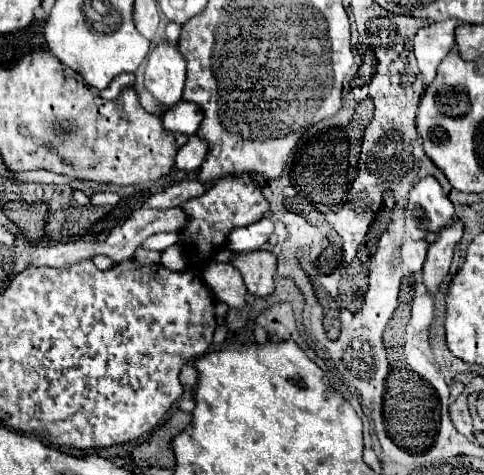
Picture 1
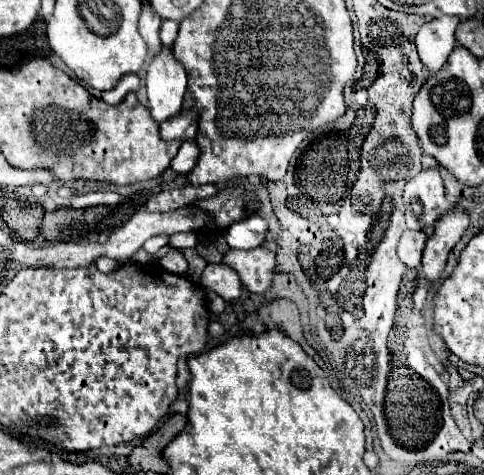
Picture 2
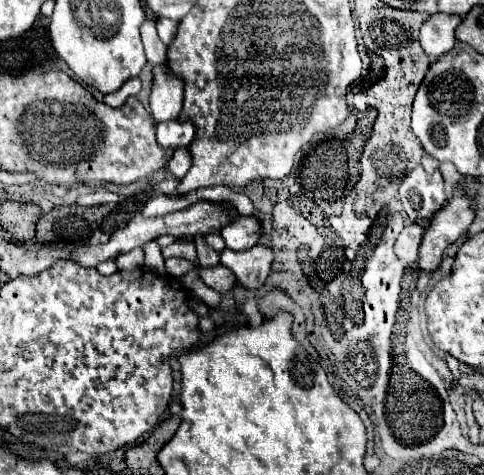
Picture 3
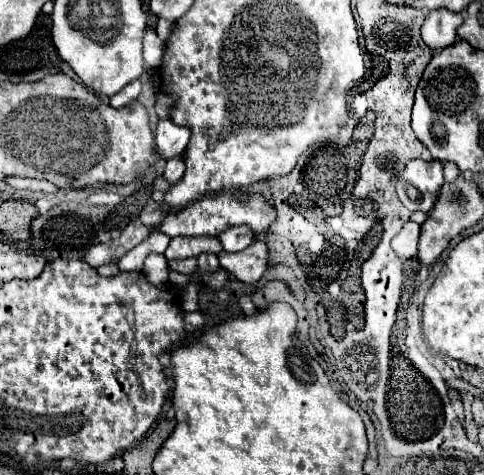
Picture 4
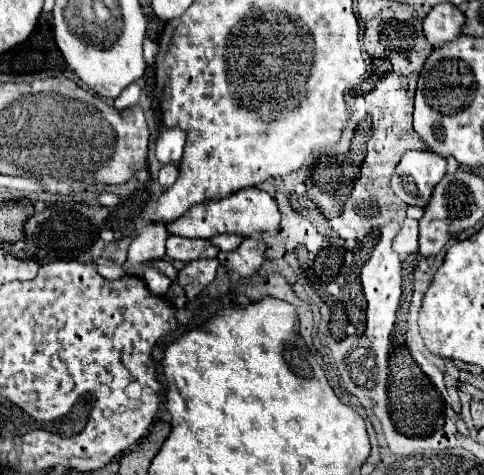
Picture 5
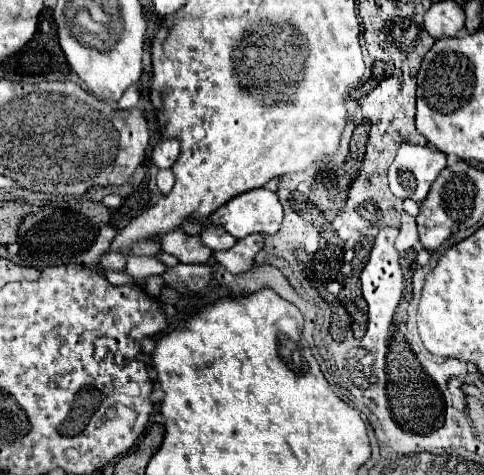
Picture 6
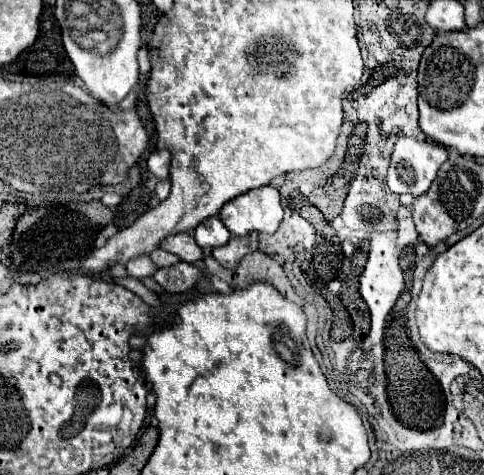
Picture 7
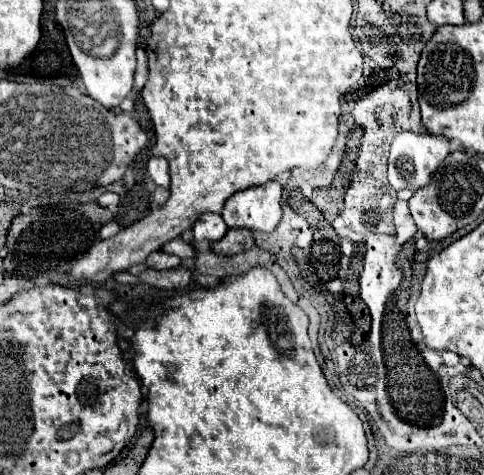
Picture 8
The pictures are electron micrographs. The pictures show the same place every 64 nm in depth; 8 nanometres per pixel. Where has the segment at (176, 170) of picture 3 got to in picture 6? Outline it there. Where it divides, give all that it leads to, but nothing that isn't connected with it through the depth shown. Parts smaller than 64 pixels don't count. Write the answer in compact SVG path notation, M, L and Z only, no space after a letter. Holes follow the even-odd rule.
M160 170L158 172L158 188L162 192L162 196L166 196L174 186L174 174L170 170Z

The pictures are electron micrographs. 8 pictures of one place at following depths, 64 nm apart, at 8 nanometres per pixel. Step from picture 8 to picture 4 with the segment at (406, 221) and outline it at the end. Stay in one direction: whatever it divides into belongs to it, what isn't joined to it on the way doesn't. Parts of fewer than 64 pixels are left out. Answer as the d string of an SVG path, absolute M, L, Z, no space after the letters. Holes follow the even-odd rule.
M406 222L404 228L394 236L392 248L400 258L414 258L418 252L418 236L420 236L420 224Z

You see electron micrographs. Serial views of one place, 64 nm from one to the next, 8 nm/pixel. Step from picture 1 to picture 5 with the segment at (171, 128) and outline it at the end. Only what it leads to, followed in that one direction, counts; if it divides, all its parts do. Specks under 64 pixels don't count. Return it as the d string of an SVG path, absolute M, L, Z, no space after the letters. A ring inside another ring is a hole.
M160 126L160 136L156 140L156 158L160 164L178 164L182 158L184 140L182 130Z

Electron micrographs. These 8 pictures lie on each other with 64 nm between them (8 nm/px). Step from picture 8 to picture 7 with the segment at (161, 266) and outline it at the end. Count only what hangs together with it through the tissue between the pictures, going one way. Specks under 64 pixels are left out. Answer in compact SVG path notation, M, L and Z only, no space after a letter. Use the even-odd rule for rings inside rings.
M156 248L156 250L150 254L150 260L152 260L158 268L174 266L174 264L178 264L178 262L180 262L180 258L178 258L178 256L168 254L168 252L166 252L166 250L162 250L162 248Z

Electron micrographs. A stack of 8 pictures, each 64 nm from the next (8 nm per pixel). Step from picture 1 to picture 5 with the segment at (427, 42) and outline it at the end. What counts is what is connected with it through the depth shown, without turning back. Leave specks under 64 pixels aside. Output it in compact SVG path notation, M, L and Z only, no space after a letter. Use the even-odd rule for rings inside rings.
M438 4L424 18L424 36L434 46L456 40L462 34L464 20L464 14L454 4Z

